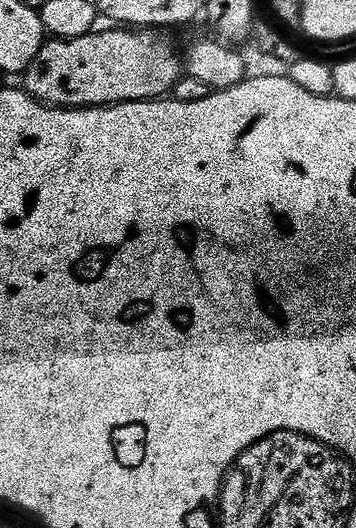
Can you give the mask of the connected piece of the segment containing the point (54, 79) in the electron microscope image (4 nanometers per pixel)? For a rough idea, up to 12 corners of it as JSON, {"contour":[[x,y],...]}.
{"contour":[[149,29],[46,41],[24,90],[51,107],[168,96],[183,59]]}

